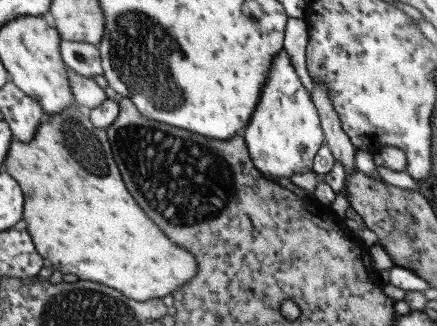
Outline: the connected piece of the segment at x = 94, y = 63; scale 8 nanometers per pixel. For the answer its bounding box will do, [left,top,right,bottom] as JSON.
[59,40,105,80]

